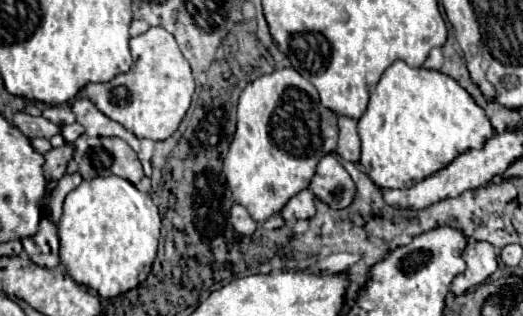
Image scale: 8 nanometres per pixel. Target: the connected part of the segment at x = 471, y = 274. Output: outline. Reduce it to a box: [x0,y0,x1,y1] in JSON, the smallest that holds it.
[453,242,497,294]

